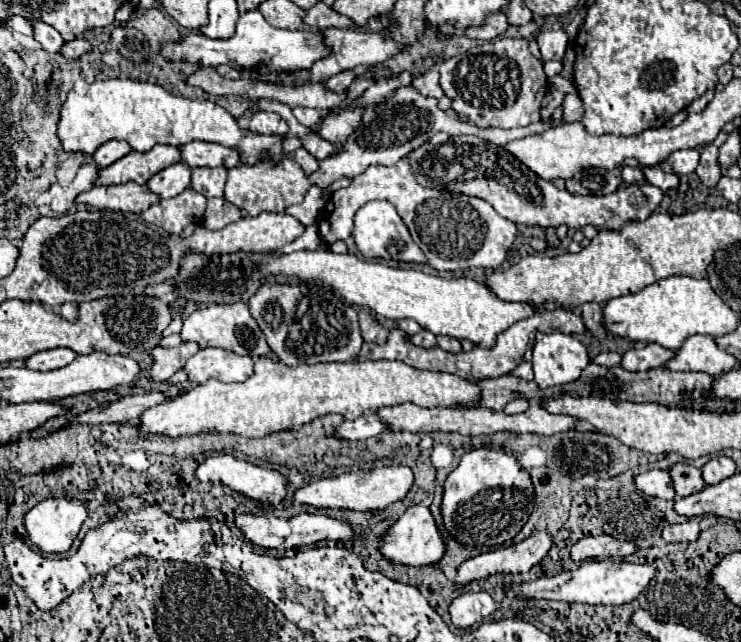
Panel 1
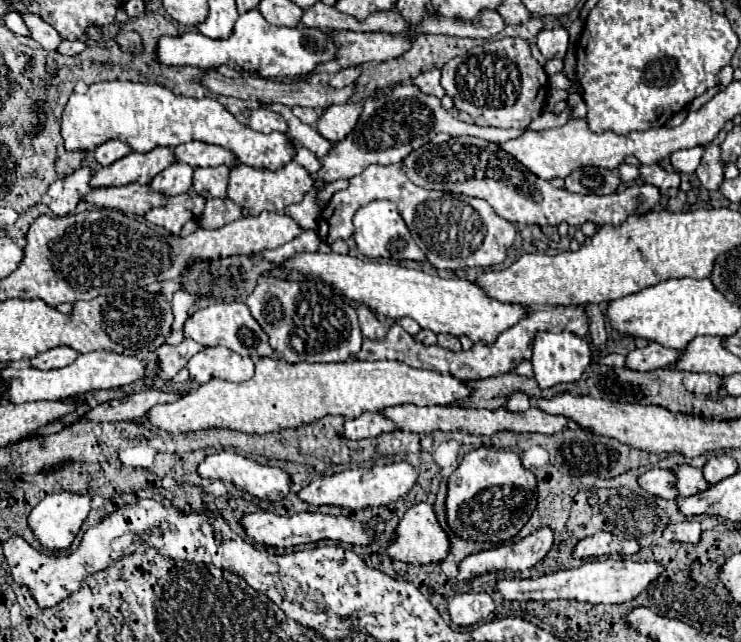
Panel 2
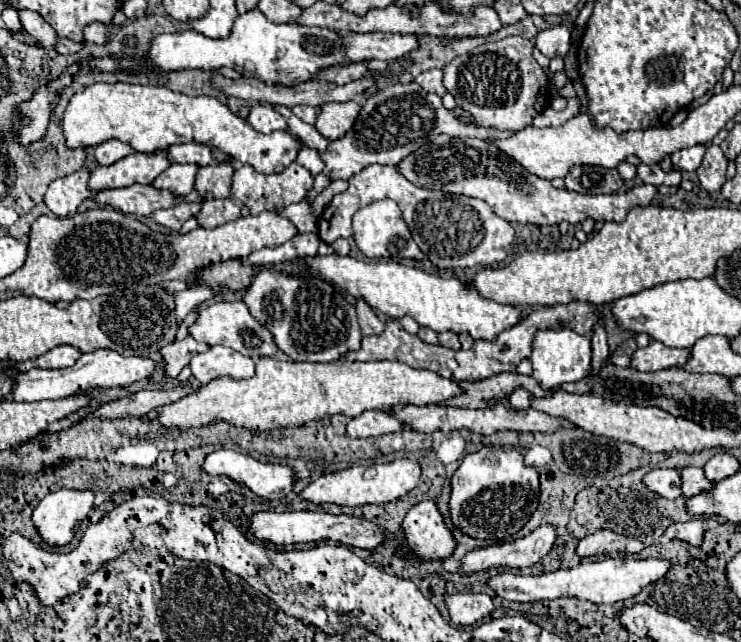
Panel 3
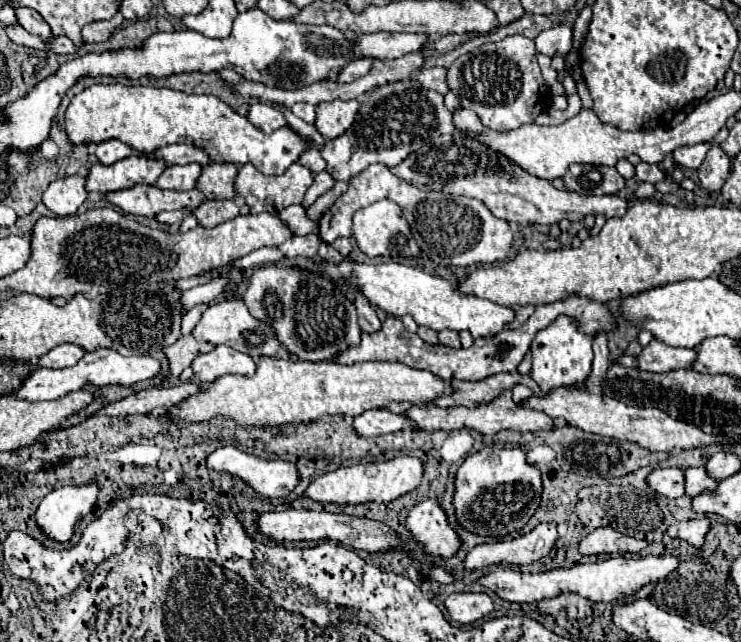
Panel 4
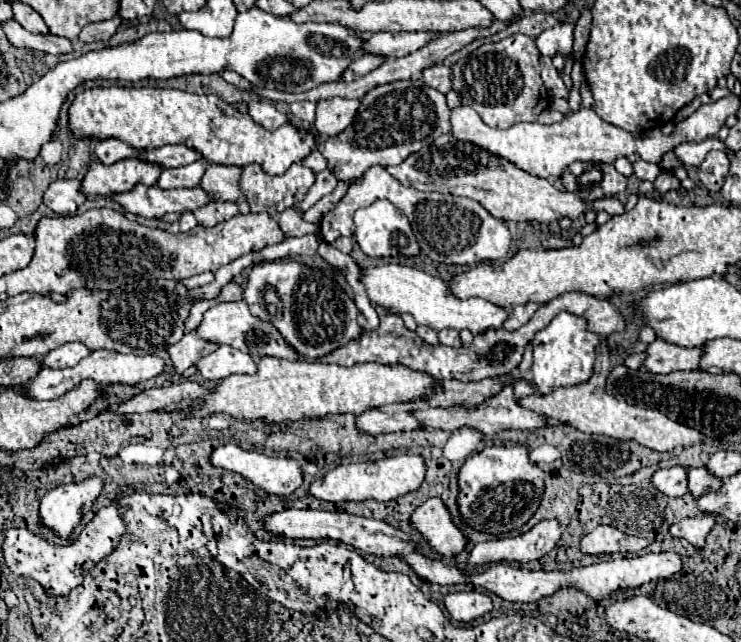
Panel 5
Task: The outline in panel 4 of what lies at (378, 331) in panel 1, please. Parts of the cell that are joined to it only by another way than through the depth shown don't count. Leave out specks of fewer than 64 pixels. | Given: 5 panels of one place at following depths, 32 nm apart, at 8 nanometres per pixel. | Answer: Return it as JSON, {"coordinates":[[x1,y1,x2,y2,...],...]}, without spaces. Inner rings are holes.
{"coordinates":[[356,292,354,304,358,308,358,324,360,324,362,332,380,330,380,318,376,316,376,310,372,308,372,304,368,304,368,300,364,300,364,296,360,296,360,292]]}

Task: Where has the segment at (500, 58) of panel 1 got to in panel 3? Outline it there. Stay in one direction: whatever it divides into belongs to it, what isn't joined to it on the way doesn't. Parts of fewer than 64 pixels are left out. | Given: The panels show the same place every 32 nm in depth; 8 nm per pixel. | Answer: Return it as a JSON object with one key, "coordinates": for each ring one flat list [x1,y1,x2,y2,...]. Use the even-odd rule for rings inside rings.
{"coordinates":[[508,36,498,42,486,42,472,52,454,58,446,68,444,68,444,86,448,88,450,94,454,94,458,106,466,112,472,112,476,122,484,128,496,128,496,130,520,130,548,106,548,80,538,66,538,62,532,56,534,52,534,42,522,36]]}

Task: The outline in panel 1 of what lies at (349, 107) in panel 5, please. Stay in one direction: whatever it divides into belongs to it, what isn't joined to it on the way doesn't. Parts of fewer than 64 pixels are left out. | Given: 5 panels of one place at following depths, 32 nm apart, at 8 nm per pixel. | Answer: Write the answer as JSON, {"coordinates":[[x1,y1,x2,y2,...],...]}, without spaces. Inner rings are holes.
{"coordinates":[[338,106,332,108,320,122,320,136,332,144,342,144,360,124,362,110,360,108,348,108]]}

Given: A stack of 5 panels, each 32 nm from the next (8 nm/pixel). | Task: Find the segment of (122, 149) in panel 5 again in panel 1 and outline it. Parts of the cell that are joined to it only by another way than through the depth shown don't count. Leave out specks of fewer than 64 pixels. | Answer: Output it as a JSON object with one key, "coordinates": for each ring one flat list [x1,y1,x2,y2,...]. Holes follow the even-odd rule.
{"coordinates":[[108,140,106,144,102,144,96,152,94,152,94,162,100,166,100,168,106,168,110,164,114,164,116,160,120,160,122,156,130,154,132,148,128,142,122,142,122,140]]}

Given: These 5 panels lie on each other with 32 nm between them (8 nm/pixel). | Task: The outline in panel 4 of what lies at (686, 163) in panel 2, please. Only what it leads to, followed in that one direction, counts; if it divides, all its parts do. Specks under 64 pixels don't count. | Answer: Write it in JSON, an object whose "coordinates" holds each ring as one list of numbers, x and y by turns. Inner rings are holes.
{"coordinates":[[708,142,708,144,692,144,688,148,676,148,674,152,674,160,682,166,682,168,698,168,708,152,708,148,714,148,718,144]]}

